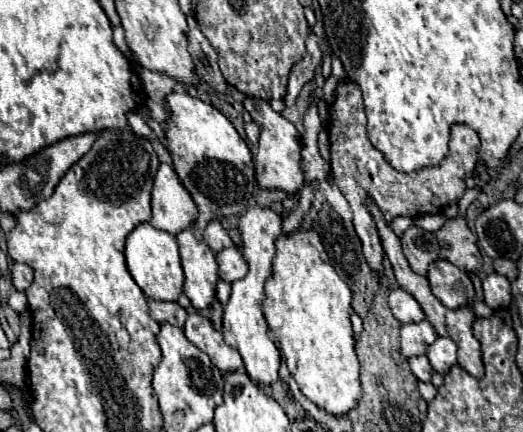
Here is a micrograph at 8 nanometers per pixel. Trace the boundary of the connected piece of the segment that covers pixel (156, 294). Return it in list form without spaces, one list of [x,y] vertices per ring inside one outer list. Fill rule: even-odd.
[[[148,222],[136,226],[126,240],[126,262],[128,262],[128,270],[134,278],[134,282],[142,288],[142,292],[148,298],[176,302],[178,296],[182,294],[184,272],[180,266],[176,236],[172,236],[164,230],[156,230]]]

